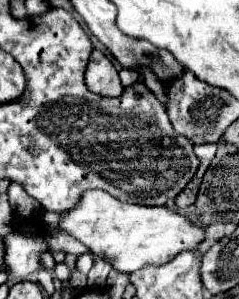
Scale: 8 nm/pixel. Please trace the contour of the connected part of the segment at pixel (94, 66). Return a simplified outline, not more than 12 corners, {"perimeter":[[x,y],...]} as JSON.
{"perimeter":[[100,50],[86,68],[86,86],[100,96],[120,96],[118,70]]}

